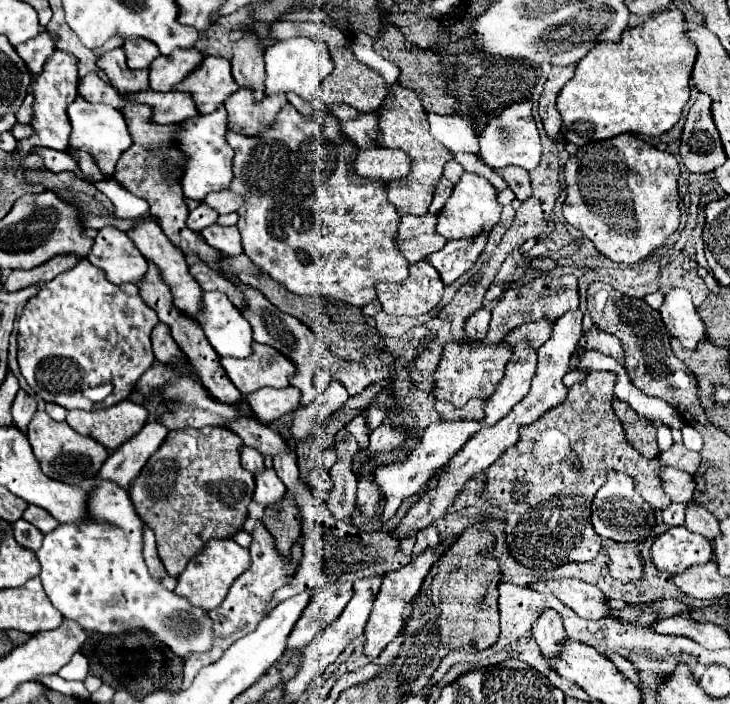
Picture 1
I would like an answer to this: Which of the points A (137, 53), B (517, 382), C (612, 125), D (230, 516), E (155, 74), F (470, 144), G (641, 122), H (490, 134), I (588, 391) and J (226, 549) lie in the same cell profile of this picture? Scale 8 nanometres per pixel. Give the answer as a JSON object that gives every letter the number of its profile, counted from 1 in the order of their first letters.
{"A":1,"B":2,"C":3,"D":4,"E":5,"F":6,"G":3,"H":7,"I":8,"J":9}

